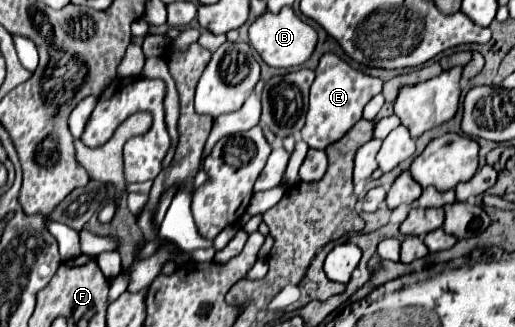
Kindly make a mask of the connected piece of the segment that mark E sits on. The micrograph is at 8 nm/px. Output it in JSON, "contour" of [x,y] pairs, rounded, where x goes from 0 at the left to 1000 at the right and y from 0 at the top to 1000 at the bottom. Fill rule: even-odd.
{"contour":[[[635,159],[619,177],[619,196],[612,208],[612,245],[604,257],[600,281],[600,330],[596,330],[596,373],[584,391],[588,428],[600,440],[600,453],[635,453],[647,440],[647,428],[658,428],[693,367],[701,367],[705,324],[736,287],[744,269],[740,239],[724,239],[701,214],[682,208],[670,183],[658,171]]]}

